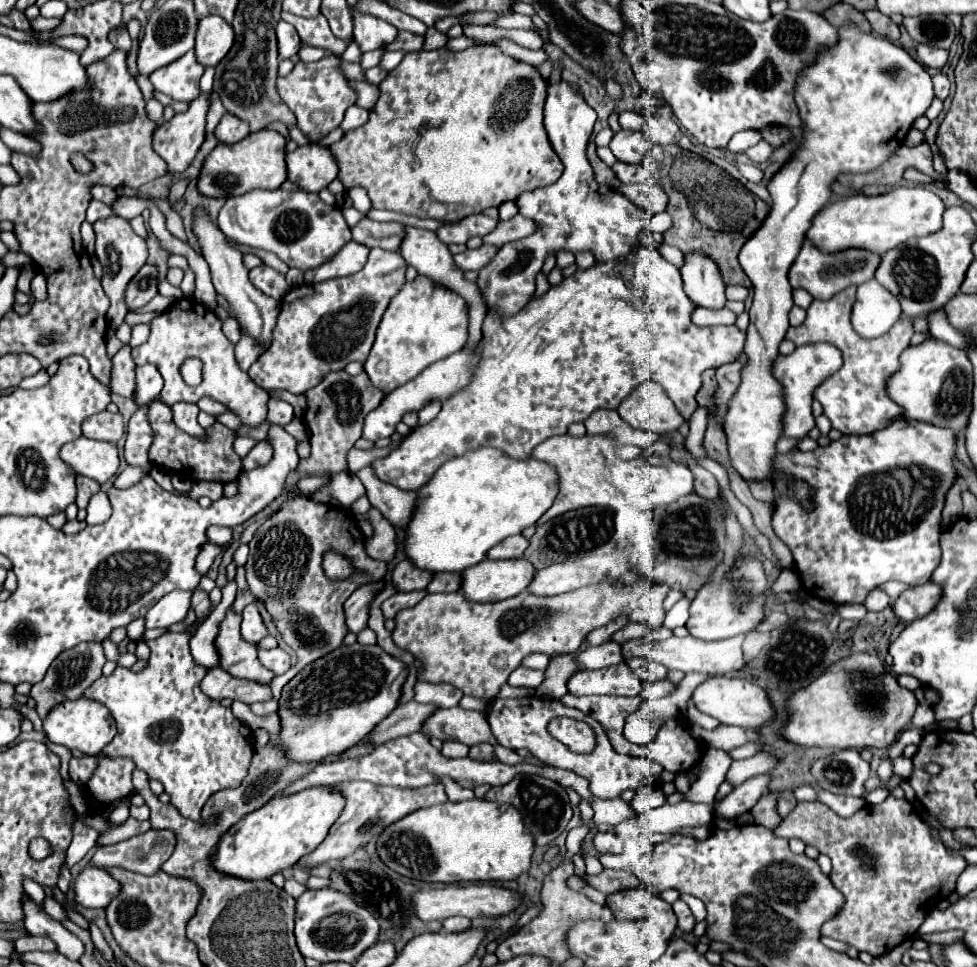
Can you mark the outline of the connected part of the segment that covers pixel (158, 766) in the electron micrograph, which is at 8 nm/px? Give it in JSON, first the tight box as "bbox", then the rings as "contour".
{"bbox":[84,587,254,821],"contour":[[[200,587],[194,589],[191,607],[195,610],[198,621],[184,633],[166,633],[158,639],[152,639],[150,641],[150,663],[144,671],[134,673],[126,667],[116,667],[112,675],[108,675],[108,677],[102,675],[98,681],[94,681],[86,689],[84,697],[104,703],[116,721],[120,743],[108,743],[104,747],[102,755],[132,759],[136,769],[144,771],[150,779],[156,779],[164,785],[164,791],[170,795],[170,803],[184,817],[198,821],[200,811],[212,793],[216,793],[220,789],[236,787],[242,783],[242,779],[246,777],[254,749],[252,749],[252,729],[248,725],[244,725],[242,721],[238,721],[230,707],[222,707],[218,701],[206,697],[200,689],[200,681],[204,679],[206,669],[192,663],[188,643],[190,643],[190,637],[196,633],[198,625],[210,613],[212,601],[210,601],[208,593],[202,591]]]}

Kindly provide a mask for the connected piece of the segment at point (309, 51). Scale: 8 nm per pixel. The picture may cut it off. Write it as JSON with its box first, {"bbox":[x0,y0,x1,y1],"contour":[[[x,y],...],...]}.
{"bbox":[298,47,332,61],"contour":[[[302,47],[298,51],[298,57],[302,61],[320,61],[324,57],[330,57],[332,53],[328,53],[328,49],[316,49],[316,47]]]}

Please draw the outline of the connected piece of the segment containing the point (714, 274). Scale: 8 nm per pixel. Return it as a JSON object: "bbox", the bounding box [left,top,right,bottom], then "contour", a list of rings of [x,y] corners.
{"bbox":[680,253,724,309],"contour":[[[690,253],[684,257],[684,267],[680,269],[684,291],[696,307],[724,309],[724,283],[716,269],[716,263],[702,253]]]}

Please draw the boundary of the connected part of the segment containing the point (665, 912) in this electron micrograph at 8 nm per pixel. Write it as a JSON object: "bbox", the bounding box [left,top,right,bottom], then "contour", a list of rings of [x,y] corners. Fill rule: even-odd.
{"bbox":[606,885,676,939],"contour":[[[642,885],[608,895],[606,905],[612,909],[616,919],[654,919],[662,927],[666,939],[670,939],[676,929],[676,915],[672,911],[672,905],[656,897]]]}

